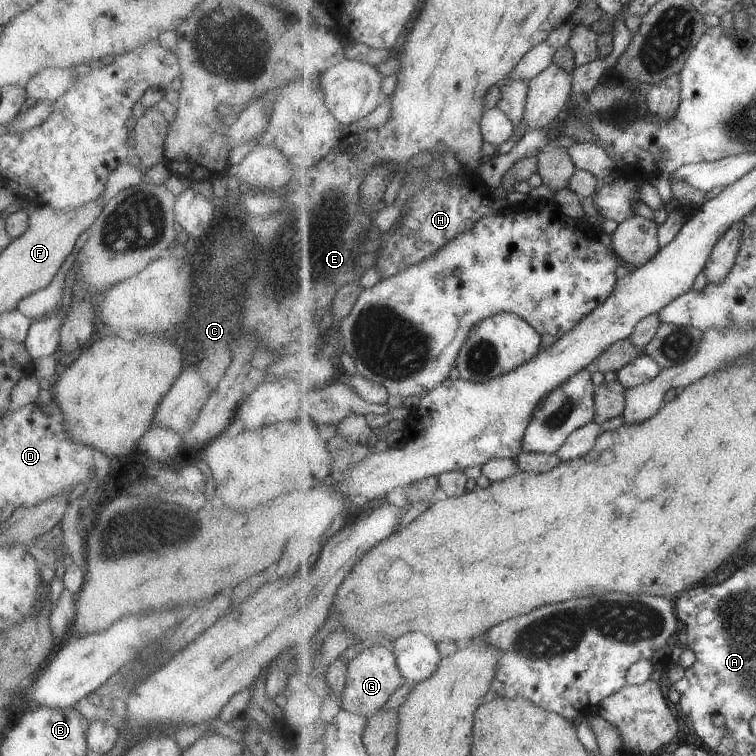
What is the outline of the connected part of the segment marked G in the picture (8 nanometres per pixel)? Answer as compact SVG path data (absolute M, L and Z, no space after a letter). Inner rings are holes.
M367 644L366 650L349 662L347 688L343 695L344 704L339 708L370 718L386 706L390 698L408 682L409 679L403 674L390 644Z

